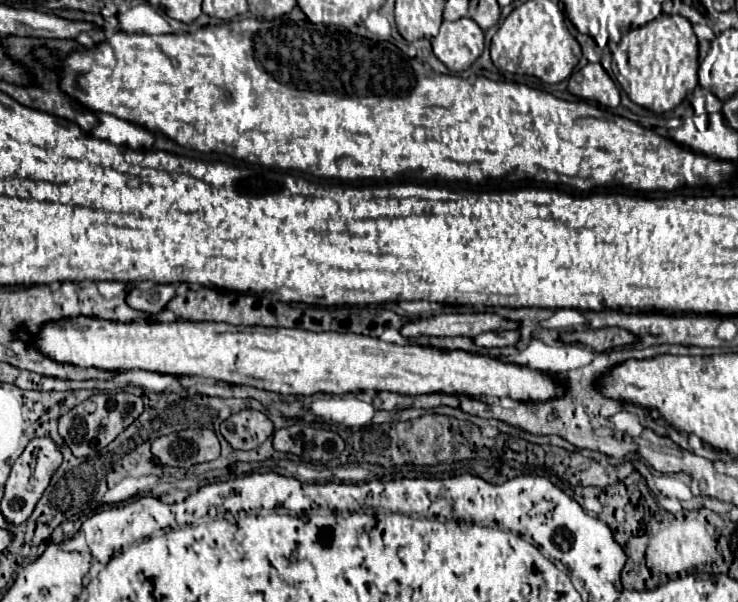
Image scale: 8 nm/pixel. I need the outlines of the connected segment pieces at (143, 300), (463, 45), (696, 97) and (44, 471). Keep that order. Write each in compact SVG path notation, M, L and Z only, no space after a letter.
M143 284L143 288L133 288L127 296L127 304L135 310L143 312L161 312L165 310L165 304L175 296L177 286L175 284Z
M461 18L455 22L445 20L439 34L433 38L435 56L451 70L463 72L481 56L485 48L483 30L471 18Z
M699 85L693 91L691 105L696 115L707 113L705 104L706 104L706 96L708 93L711 93L711 92L702 88Z
M35 438L27 444L25 452L11 466L9 480L5 484L5 494L1 500L1 512L9 524L23 524L25 520L29 520L33 508L49 486L53 472L61 466L62 461L63 456L51 438Z

